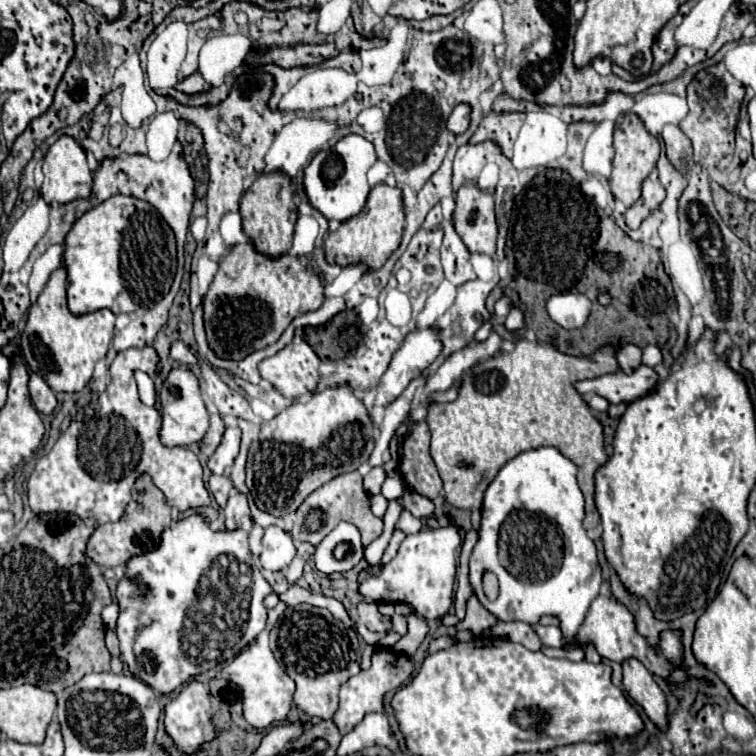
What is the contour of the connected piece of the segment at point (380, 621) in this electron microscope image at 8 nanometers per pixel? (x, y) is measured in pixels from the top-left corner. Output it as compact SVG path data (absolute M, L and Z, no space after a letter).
M358 603L358 617L360 617L360 621L362 621L370 631L386 633L386 631L392 629L390 617L382 615L382 613L378 611L378 607L372 605L372 603Z

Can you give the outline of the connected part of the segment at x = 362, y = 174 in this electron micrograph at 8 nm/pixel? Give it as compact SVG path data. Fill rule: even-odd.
M346 135L330 149L316 153L312 163L304 169L304 191L308 203L318 209L328 221L346 221L358 215L366 203L370 187L366 183L368 169L376 163L374 145L360 135Z

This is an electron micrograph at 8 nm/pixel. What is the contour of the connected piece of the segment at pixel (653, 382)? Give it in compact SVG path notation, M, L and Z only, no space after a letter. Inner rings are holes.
M640 365L632 375L626 373L608 373L596 379L578 381L576 389L580 395L586 395L590 391L606 397L610 403L632 403L648 393L652 393L658 385L658 375L652 367Z

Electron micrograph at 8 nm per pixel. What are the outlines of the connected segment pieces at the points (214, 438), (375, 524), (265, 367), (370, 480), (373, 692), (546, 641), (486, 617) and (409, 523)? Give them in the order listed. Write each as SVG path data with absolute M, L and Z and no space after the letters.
M212 415L212 417L210 417L210 429L208 429L206 437L204 437L202 443L200 443L200 449L202 449L206 455L212 455L212 453L216 451L216 447L220 445L222 435L224 435L224 421L222 421L220 415Z
M358 471L342 473L340 477L334 477L332 481L312 491L296 511L292 537L298 541L308 541L312 545L318 545L340 521L354 523L360 529L360 533L366 537L366 541L362 541L364 547L368 547L374 539L382 535L382 519L372 515L370 495L362 489L362 475Z
M306 341L286 345L258 365L262 379L272 383L286 399L314 391L320 379L318 367L320 359Z
M374 467L366 477L364 477L364 489L370 493L370 495L376 495L380 493L380 487L382 487L382 481L386 479L386 473L382 467Z
M376 653L372 657L372 667L368 671L360 671L356 677L350 677L340 689L340 707L334 715L334 723L338 725L340 733L342 735L350 733L362 721L364 713L370 713L370 711L382 713L384 711L384 707L382 707L384 693L408 683L413 674L413 662L407 655L400 654L394 663L392 661L388 663L384 653Z
M532 625L534 633L540 637L542 645L548 645L548 647L564 647L566 641L562 637L562 631L558 627L542 627L542 625Z
M472 597L468 601L468 609L466 609L466 617L462 621L458 621L456 629L458 631L470 631L474 635L482 635L486 629L490 629L496 623L496 617L492 613L488 613L488 609L484 609L480 605L480 601L476 597Z
M406 509L402 511L402 515L400 515L400 519L398 519L398 527L404 531L404 533L416 533L416 531L420 531L420 527L422 527L422 523L419 519L412 517Z

